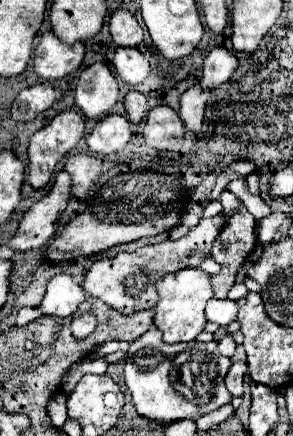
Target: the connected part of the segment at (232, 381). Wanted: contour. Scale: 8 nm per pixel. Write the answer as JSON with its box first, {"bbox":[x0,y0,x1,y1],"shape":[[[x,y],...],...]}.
{"bbox":[225,362,247,396],"shape":[[[243,362],[231,364],[229,374],[225,376],[225,384],[227,384],[227,390],[233,396],[243,396],[243,376],[245,376],[245,372],[247,372],[247,364],[243,364]]]}

